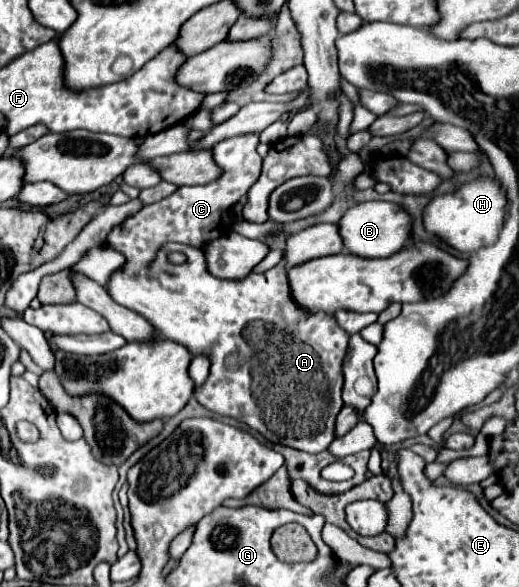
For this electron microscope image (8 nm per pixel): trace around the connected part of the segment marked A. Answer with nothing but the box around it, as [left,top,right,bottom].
[107,244,349,454]

